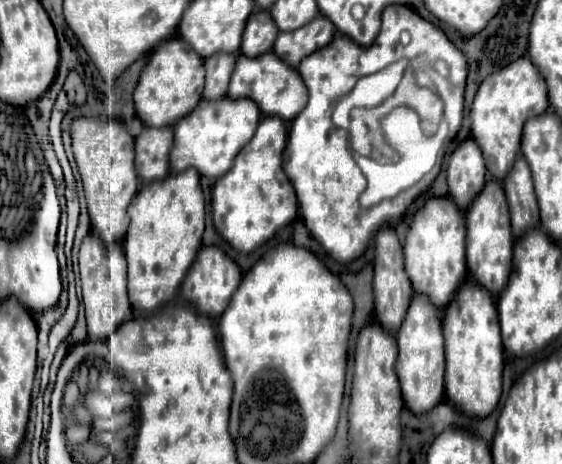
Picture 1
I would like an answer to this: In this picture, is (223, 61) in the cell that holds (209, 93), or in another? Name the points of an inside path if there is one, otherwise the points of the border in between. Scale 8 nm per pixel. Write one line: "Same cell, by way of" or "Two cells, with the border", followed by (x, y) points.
Same cell, by way of (210, 77), (216, 75)

